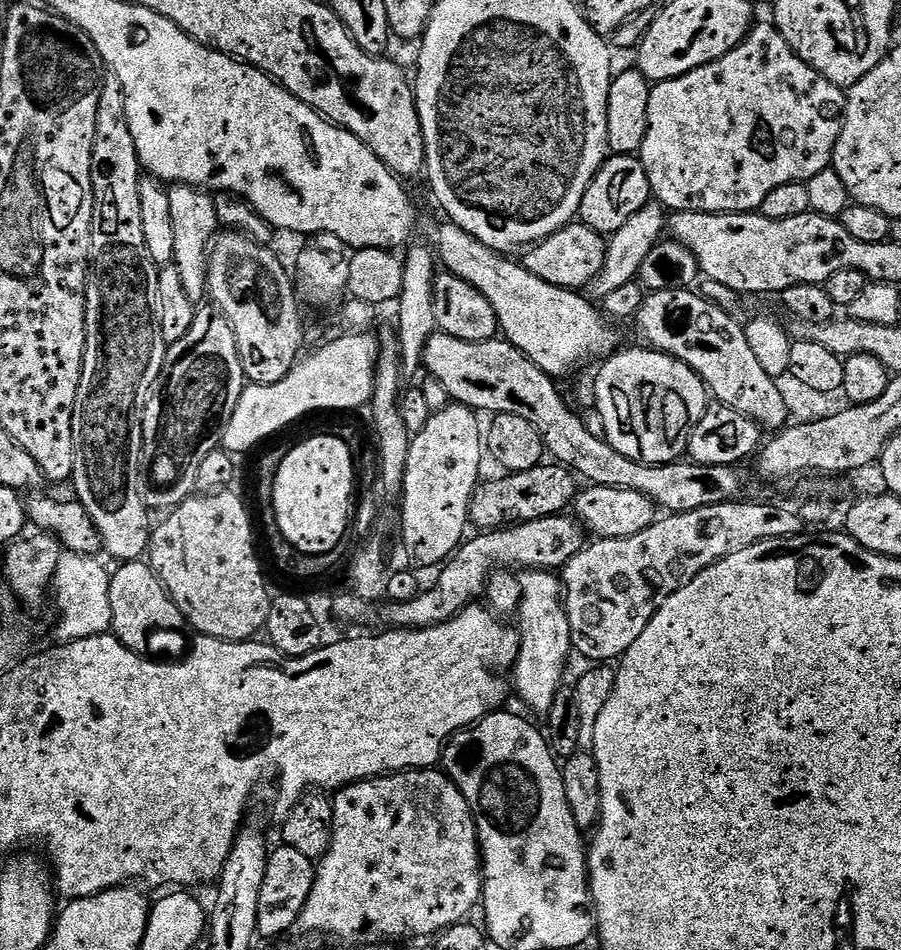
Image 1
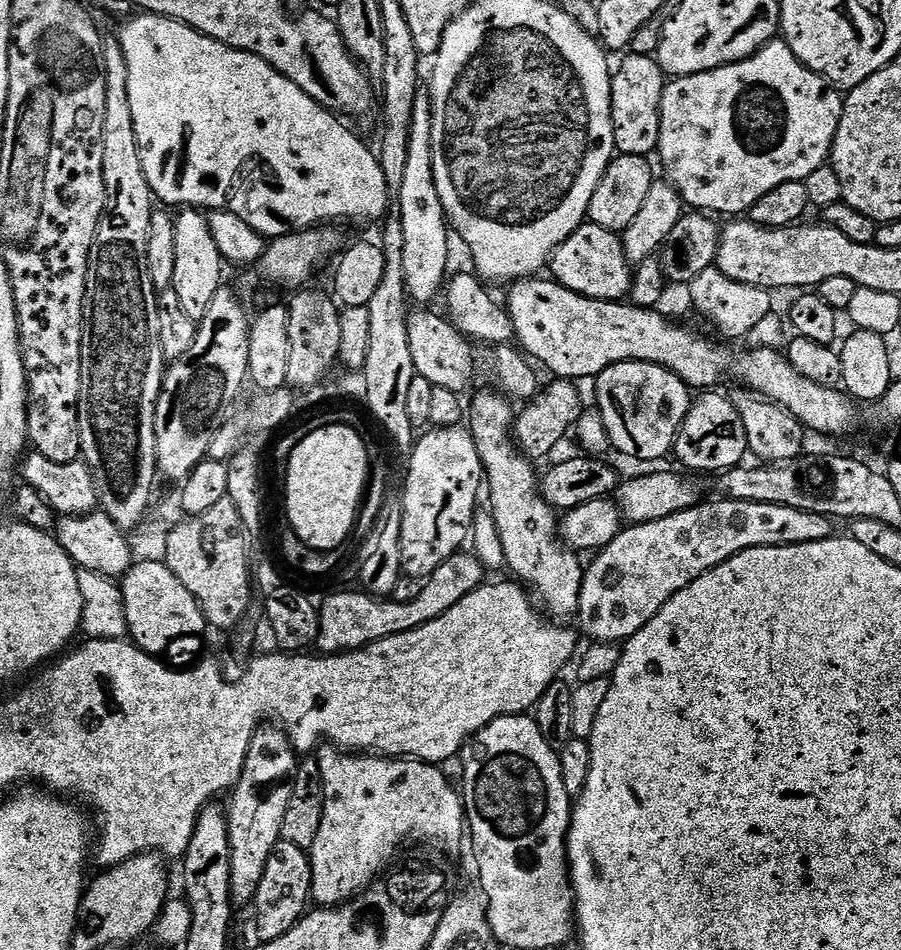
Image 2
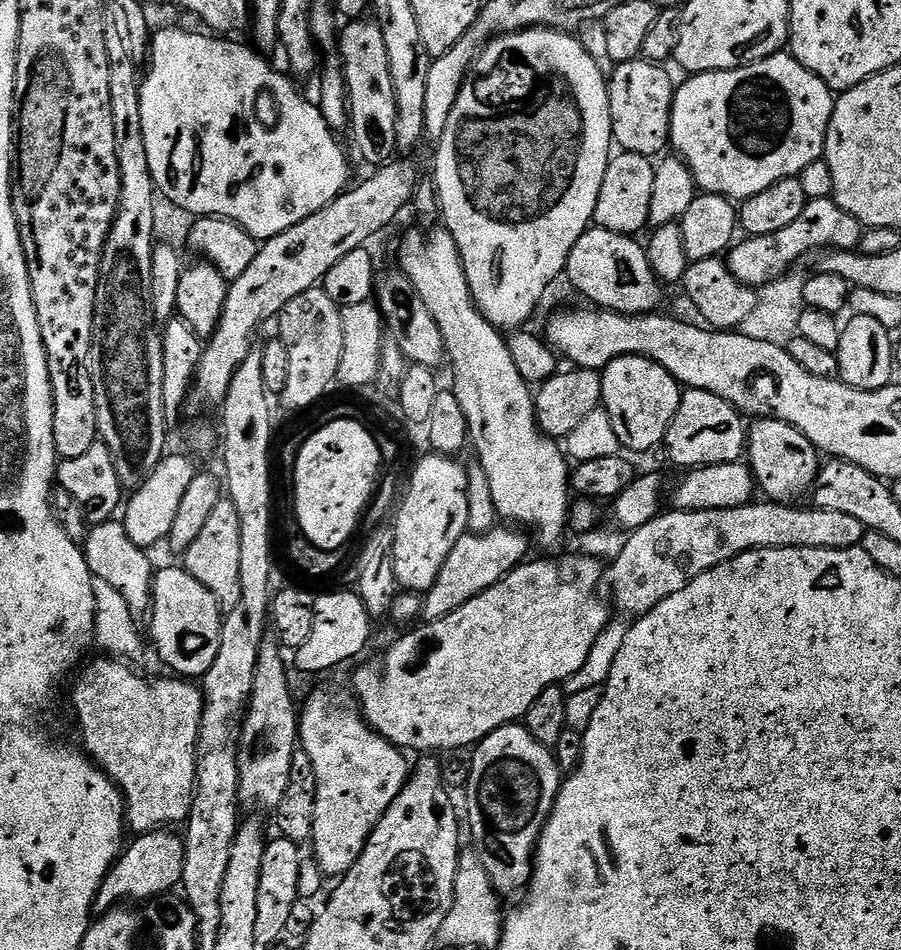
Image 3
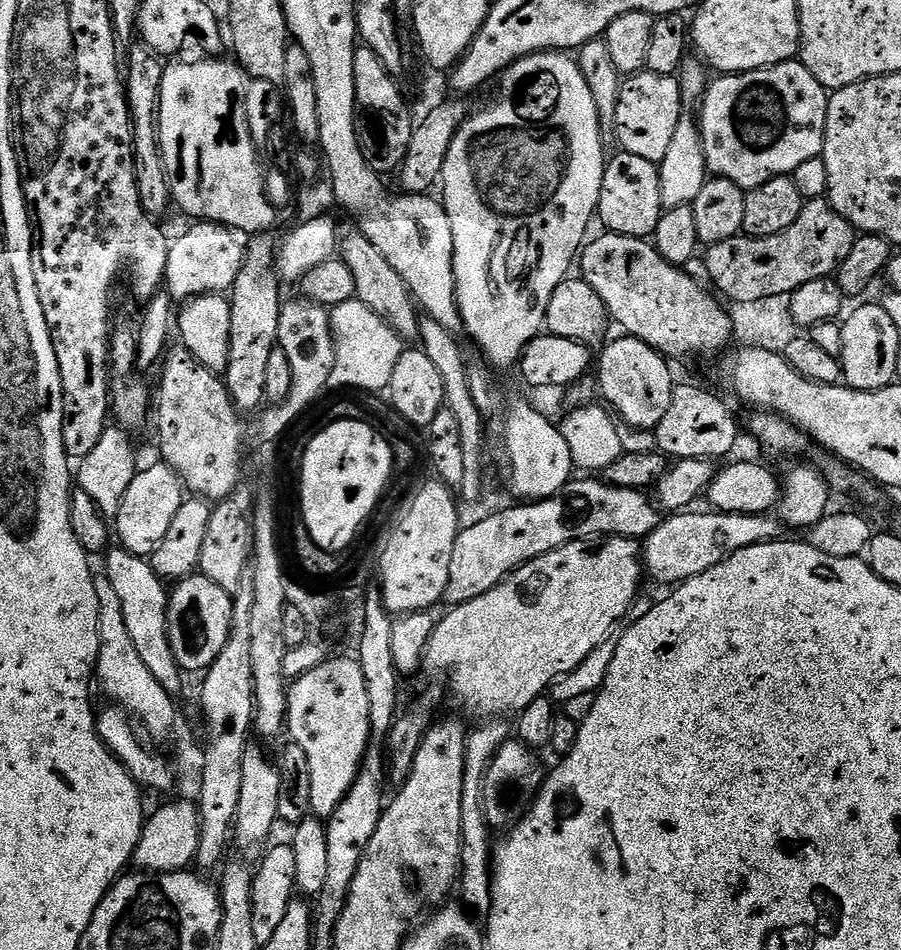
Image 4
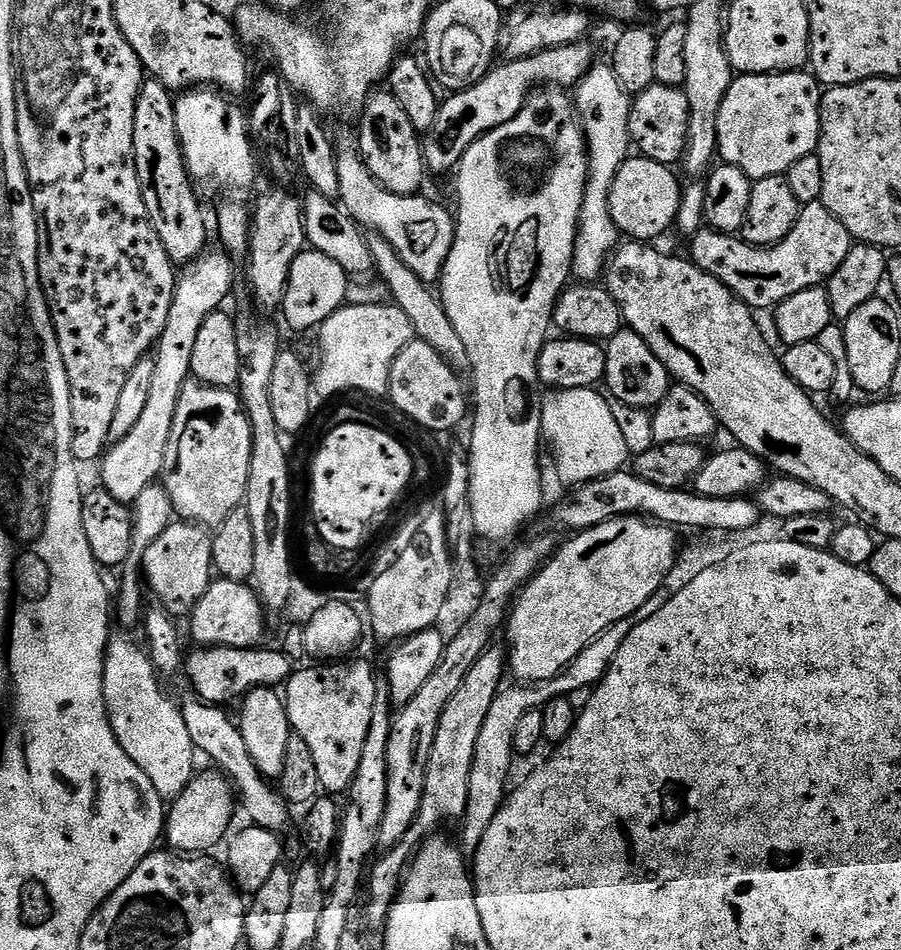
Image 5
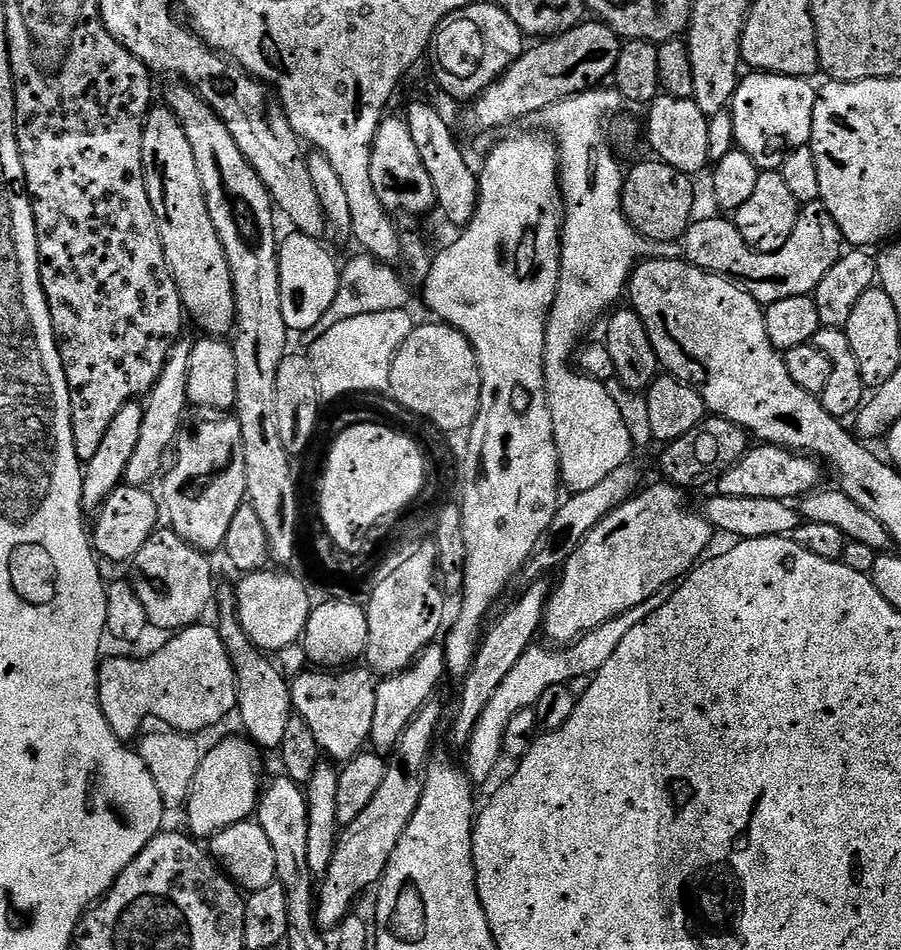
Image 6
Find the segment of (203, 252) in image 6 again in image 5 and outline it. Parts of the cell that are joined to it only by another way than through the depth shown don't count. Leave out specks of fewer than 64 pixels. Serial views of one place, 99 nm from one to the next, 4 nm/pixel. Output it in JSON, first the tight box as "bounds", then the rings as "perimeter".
{"bounds":[134,79,210,266],"perimeter":[[[145,79],[140,88],[138,102],[134,112],[134,154],[135,166],[138,169],[139,186],[142,188],[143,201],[152,220],[154,230],[166,246],[166,254],[172,259],[173,265],[183,266],[192,263],[201,252],[205,251],[210,236],[210,224],[204,221],[204,216],[193,190],[194,182],[185,166],[184,152],[181,150],[180,139],[177,136],[176,105],[173,93],[157,80]]]}

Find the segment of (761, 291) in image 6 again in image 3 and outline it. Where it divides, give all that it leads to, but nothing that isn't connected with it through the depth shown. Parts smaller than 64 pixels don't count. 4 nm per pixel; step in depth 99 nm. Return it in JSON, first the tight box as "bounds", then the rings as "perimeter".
{"bounds":[726,198,865,290],"perimeter":[[[818,198],[810,200],[806,210],[802,210],[802,215],[791,226],[786,226],[786,230],[778,230],[778,234],[741,239],[727,253],[726,263],[738,283],[760,290],[780,277],[789,275],[795,269],[792,267],[811,252],[820,254],[825,250],[851,252],[859,249],[865,231],[858,218],[854,218],[854,214],[846,214],[846,210],[842,210],[842,206],[838,206],[835,200]]]}

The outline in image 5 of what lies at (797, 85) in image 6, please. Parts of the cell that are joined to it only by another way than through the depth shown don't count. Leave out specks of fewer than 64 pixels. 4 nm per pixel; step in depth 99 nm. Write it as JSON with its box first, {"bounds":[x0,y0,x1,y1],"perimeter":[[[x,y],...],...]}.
{"bounds":[718,71,822,182],"perimeter":[[[811,71],[774,72],[771,74],[740,74],[733,79],[722,108],[718,110],[719,159],[730,166],[738,166],[742,174],[755,182],[771,176],[784,176],[802,158],[813,155],[820,147],[820,97],[822,85]]]}

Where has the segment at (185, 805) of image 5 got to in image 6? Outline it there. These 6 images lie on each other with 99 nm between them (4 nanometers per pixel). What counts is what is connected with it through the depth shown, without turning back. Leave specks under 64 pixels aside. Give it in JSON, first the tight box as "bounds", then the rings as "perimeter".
{"bounds":[186,738,262,838],"perimeter":[[[247,738],[224,740],[201,755],[198,774],[192,783],[186,805],[189,828],[187,831],[193,837],[211,838],[235,823],[247,821],[255,813],[262,791],[259,755],[261,756],[261,753],[256,745]]]}

